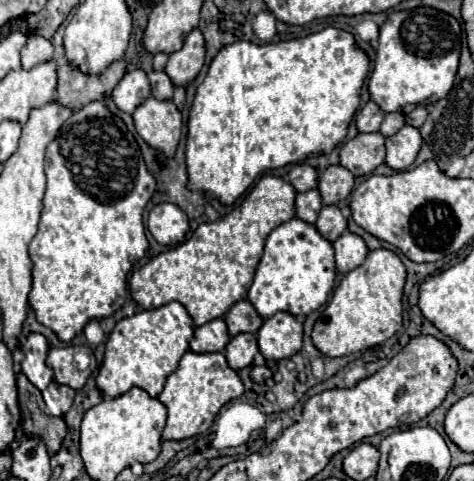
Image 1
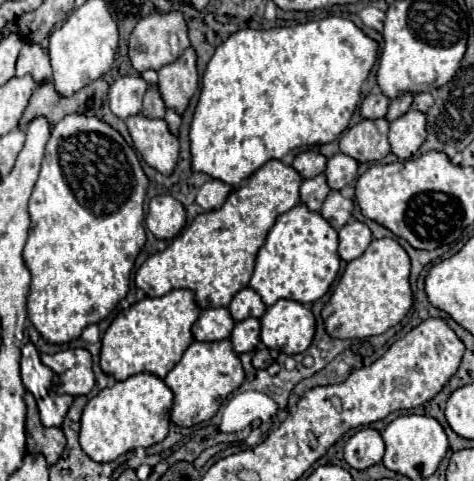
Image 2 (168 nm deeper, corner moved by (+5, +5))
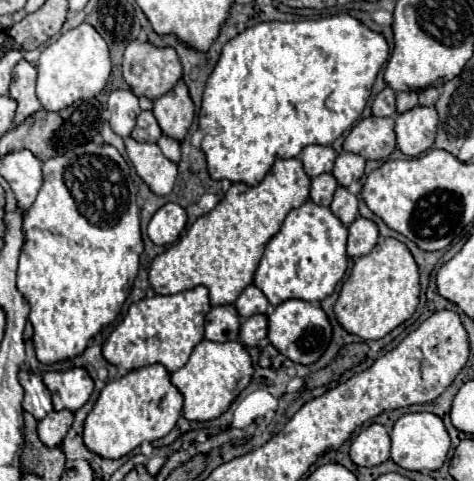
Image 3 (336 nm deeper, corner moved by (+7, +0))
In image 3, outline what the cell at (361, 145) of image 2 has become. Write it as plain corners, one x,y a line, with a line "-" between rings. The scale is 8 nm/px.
391,117
361,119
345,137
343,149
365,159
387,159
395,149
395,121

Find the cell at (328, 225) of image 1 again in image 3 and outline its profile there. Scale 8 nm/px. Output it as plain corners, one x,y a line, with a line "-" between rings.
337,187
335,197
331,201
331,211
345,223
353,223
357,217
357,197
353,193
349,193
347,187

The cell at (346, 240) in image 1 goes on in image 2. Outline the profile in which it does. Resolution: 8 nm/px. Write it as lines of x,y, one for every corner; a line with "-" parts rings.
351,220
339,230
339,256
349,262
359,258
371,242
371,232
365,222

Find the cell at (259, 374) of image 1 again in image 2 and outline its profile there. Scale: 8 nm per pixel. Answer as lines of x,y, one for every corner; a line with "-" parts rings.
261,348
261,350
255,350
251,362
255,368
267,368
273,362
273,358
271,358
271,352
267,348

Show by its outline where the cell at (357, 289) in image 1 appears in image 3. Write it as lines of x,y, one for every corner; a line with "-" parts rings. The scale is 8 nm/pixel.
393,237
379,239
371,253
355,259
351,275
343,283
335,303
335,315
349,333
361,339
381,339
415,313
419,293
419,267
407,245

